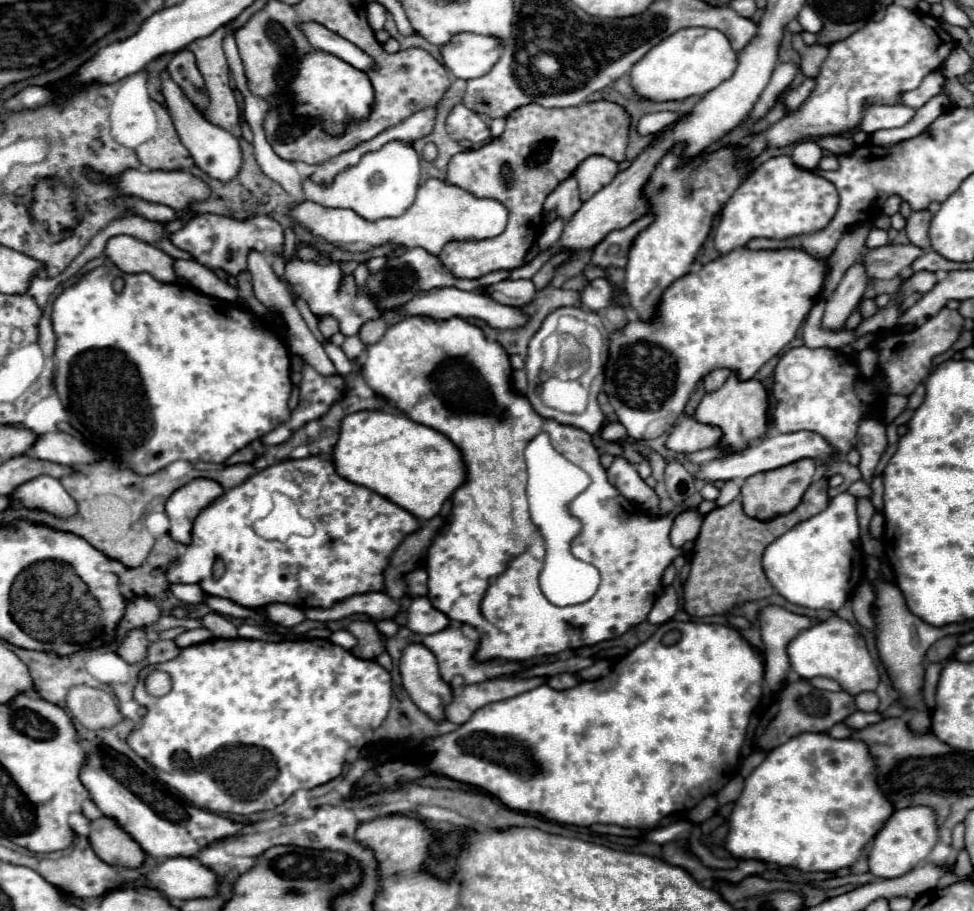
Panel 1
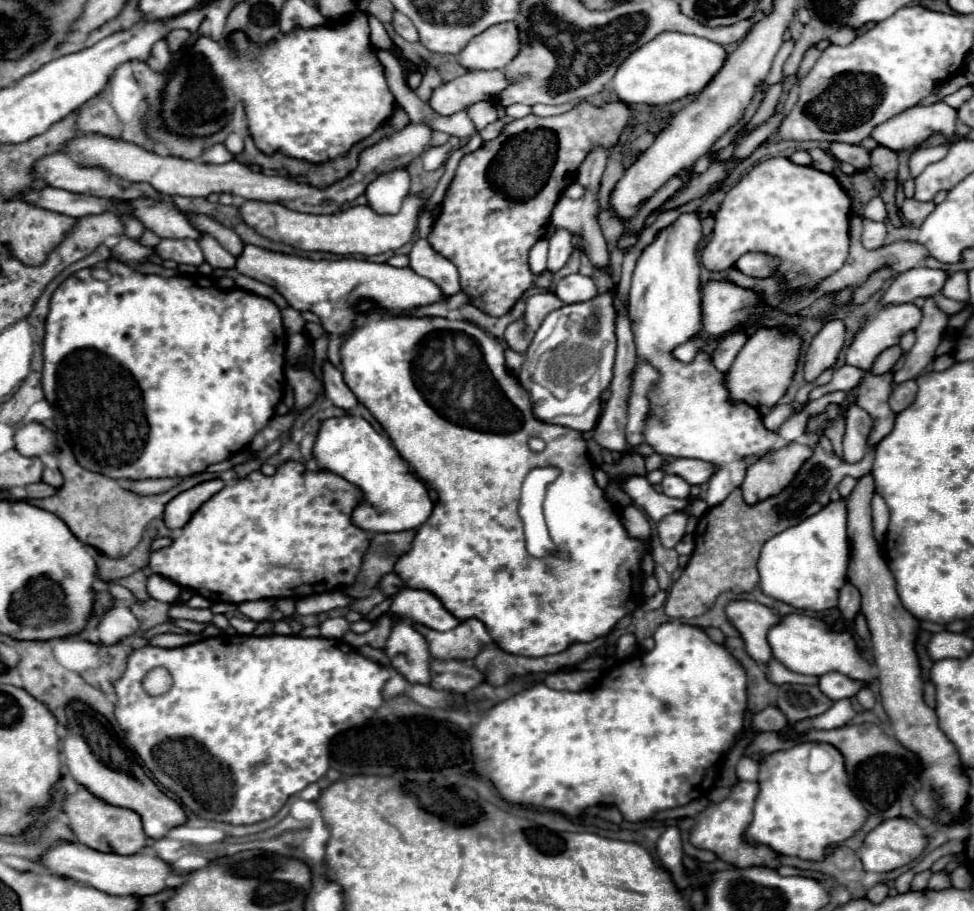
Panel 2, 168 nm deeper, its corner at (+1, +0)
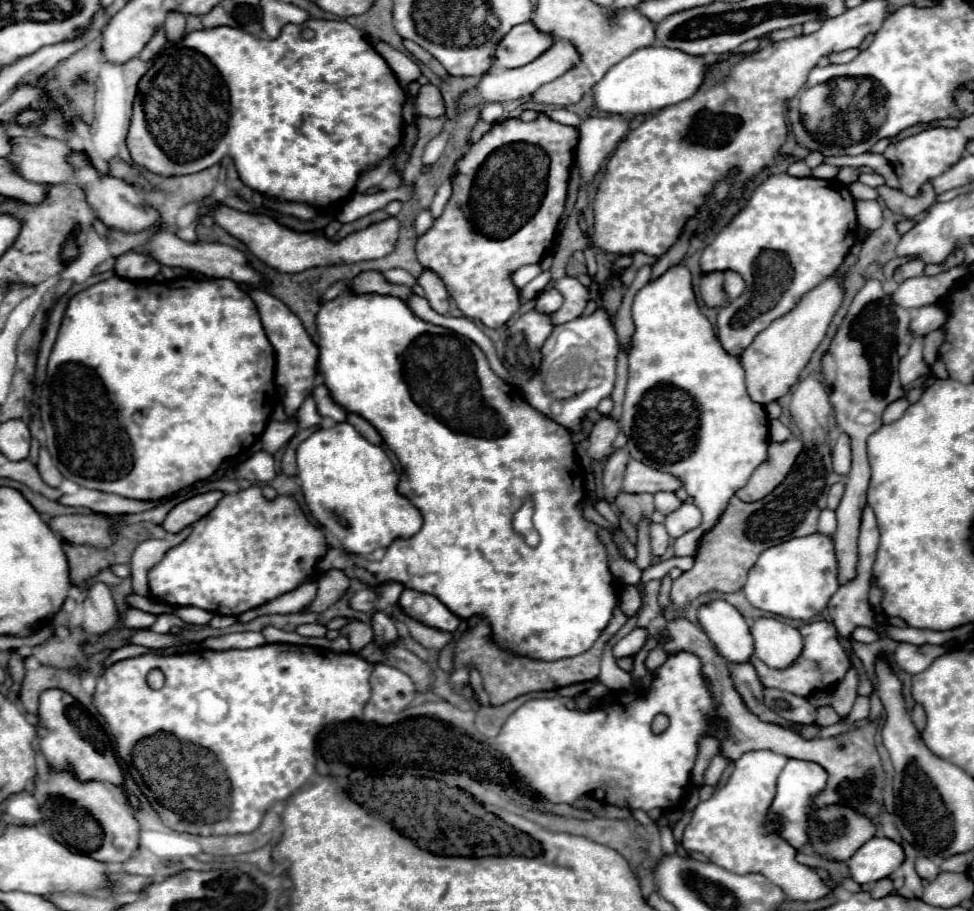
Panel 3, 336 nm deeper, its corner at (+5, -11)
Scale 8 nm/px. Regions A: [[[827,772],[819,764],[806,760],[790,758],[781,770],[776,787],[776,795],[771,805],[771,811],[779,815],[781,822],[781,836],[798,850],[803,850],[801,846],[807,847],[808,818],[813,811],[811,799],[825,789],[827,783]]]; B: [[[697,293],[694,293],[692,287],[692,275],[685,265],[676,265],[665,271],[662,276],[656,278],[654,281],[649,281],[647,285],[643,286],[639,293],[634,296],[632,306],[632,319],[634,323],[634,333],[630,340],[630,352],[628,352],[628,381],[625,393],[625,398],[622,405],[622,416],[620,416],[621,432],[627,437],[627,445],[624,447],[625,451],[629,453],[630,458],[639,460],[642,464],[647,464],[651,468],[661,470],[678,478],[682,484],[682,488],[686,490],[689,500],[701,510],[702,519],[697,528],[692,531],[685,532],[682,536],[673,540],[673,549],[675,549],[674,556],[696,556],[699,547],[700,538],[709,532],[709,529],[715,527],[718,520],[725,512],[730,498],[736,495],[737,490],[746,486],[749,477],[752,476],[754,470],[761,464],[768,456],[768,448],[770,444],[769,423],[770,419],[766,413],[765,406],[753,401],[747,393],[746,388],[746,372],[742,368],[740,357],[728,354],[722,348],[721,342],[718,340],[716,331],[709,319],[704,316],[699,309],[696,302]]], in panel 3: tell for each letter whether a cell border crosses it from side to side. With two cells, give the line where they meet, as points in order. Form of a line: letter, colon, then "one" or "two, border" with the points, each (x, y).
A: one
B: one

